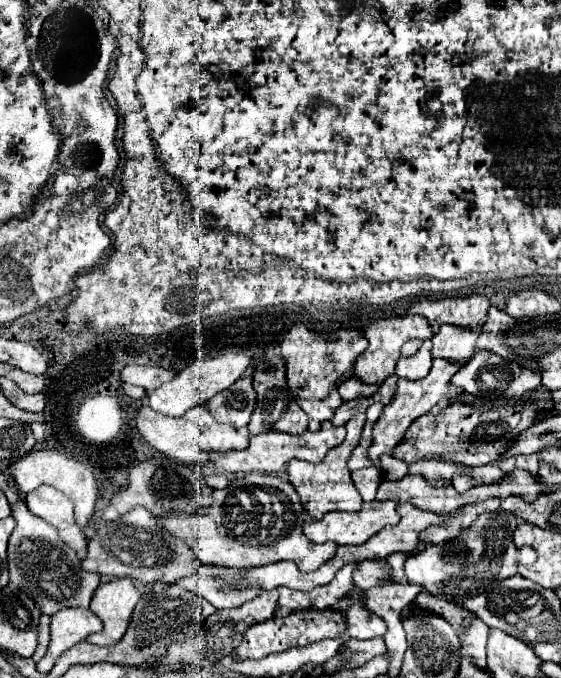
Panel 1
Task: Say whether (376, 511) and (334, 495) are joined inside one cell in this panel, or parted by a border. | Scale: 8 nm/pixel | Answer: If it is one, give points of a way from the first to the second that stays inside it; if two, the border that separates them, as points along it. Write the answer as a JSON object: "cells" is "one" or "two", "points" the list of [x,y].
{"cells":"two","points":[[307,516],[313,520],[320,520],[326,513],[332,511],[356,512],[360,510],[364,501]]}

